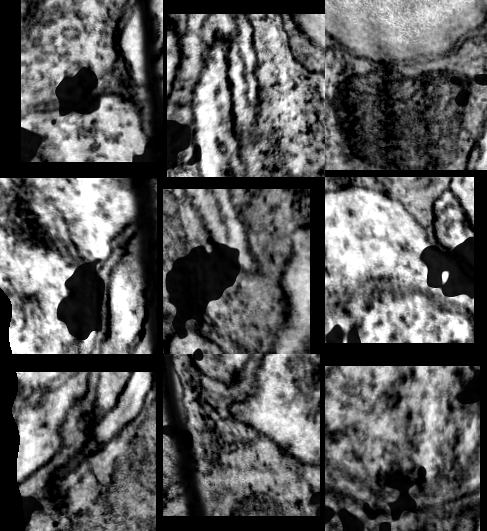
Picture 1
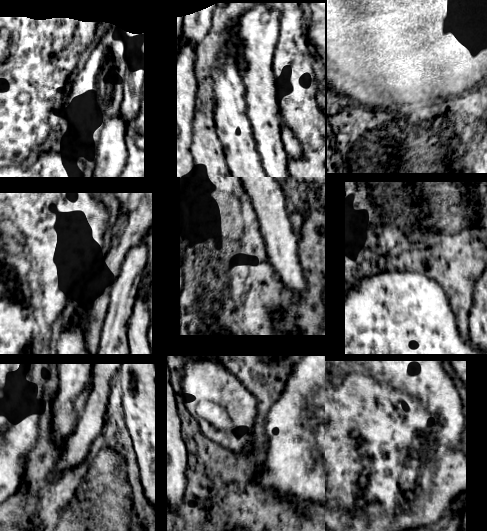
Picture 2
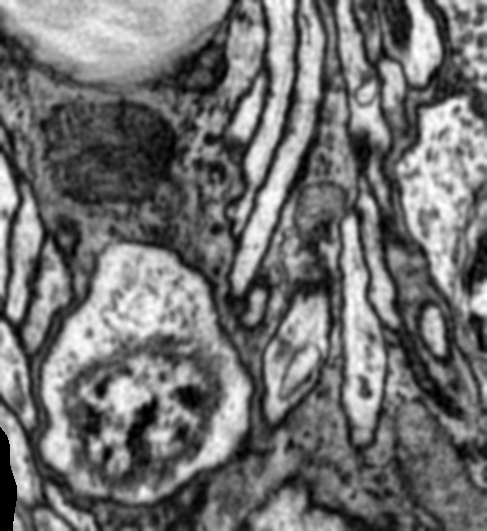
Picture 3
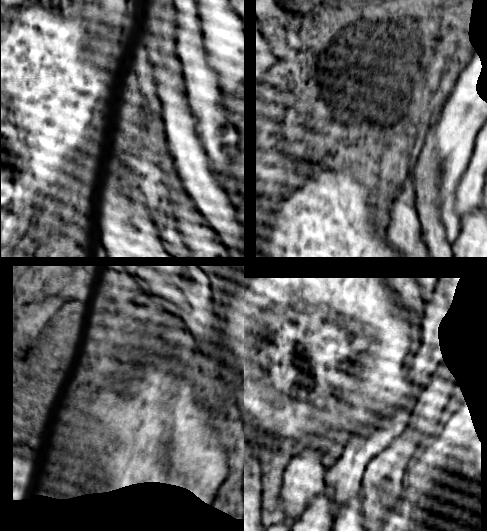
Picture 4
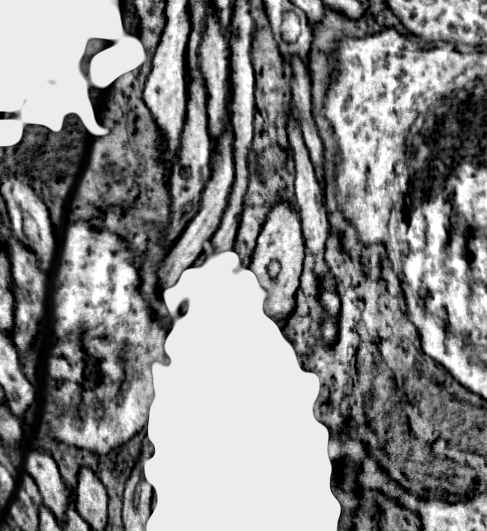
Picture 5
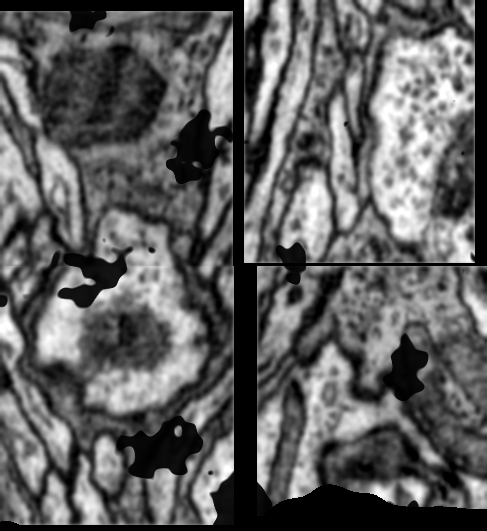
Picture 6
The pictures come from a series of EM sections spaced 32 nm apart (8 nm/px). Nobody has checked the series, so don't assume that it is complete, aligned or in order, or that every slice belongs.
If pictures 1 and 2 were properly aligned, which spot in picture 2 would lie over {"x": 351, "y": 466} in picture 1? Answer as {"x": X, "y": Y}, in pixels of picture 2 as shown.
{"x": 325, "y": 499}

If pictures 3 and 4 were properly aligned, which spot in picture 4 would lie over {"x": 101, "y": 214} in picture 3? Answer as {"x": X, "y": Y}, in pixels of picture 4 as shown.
{"x": 369, "y": 142}

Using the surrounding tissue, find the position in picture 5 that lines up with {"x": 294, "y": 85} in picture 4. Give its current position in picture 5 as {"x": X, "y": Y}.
{"x": 128, "y": 125}

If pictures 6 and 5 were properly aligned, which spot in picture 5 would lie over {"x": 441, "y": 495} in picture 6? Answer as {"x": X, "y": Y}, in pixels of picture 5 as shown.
{"x": 404, "y": 518}

